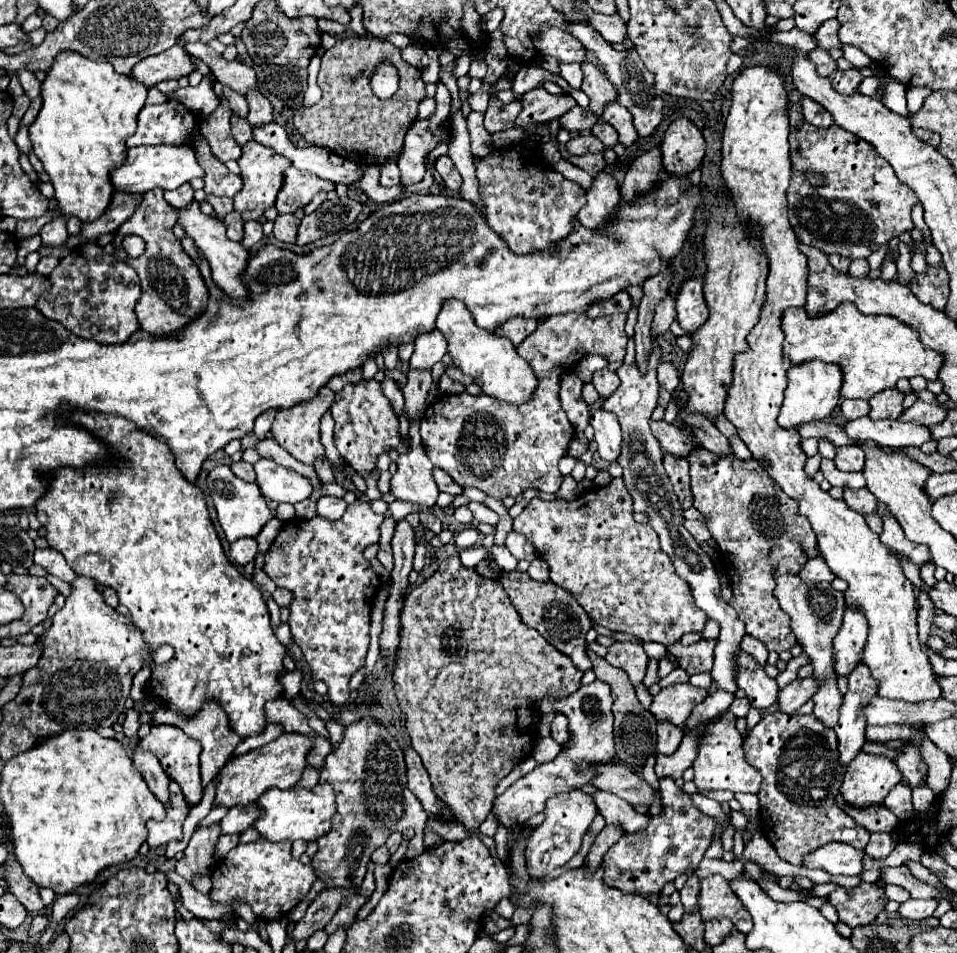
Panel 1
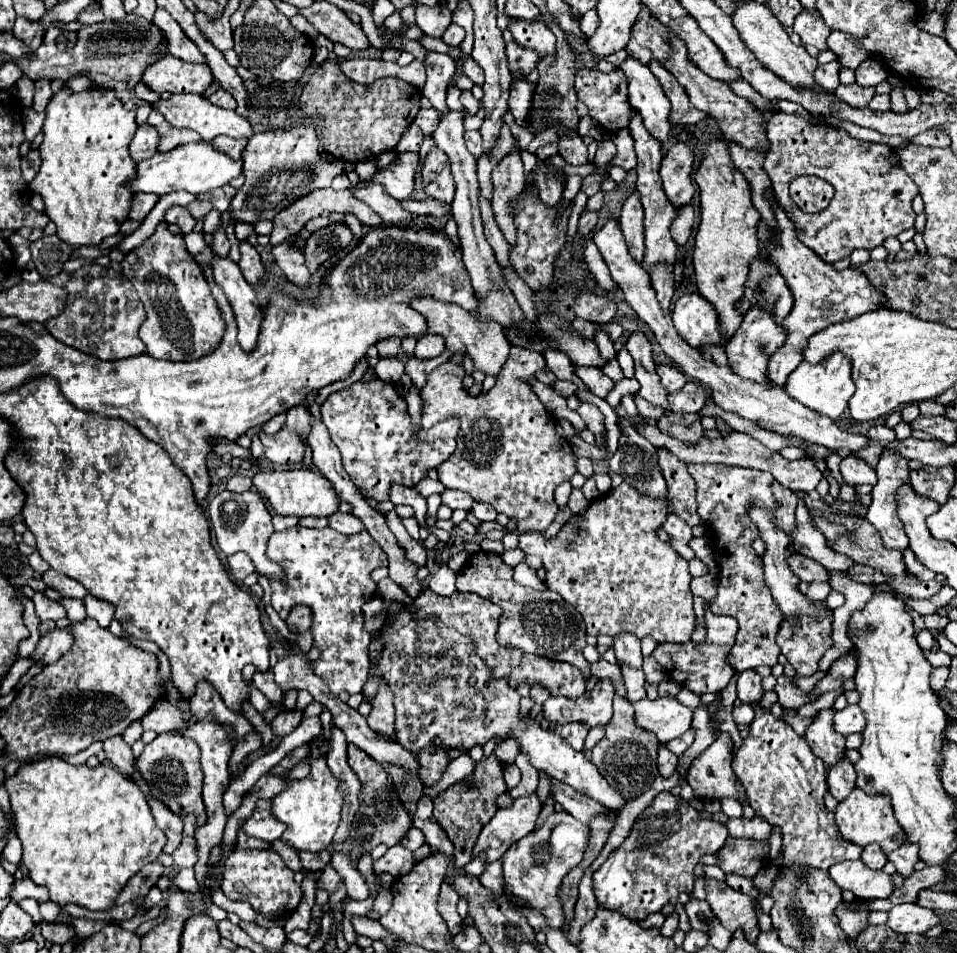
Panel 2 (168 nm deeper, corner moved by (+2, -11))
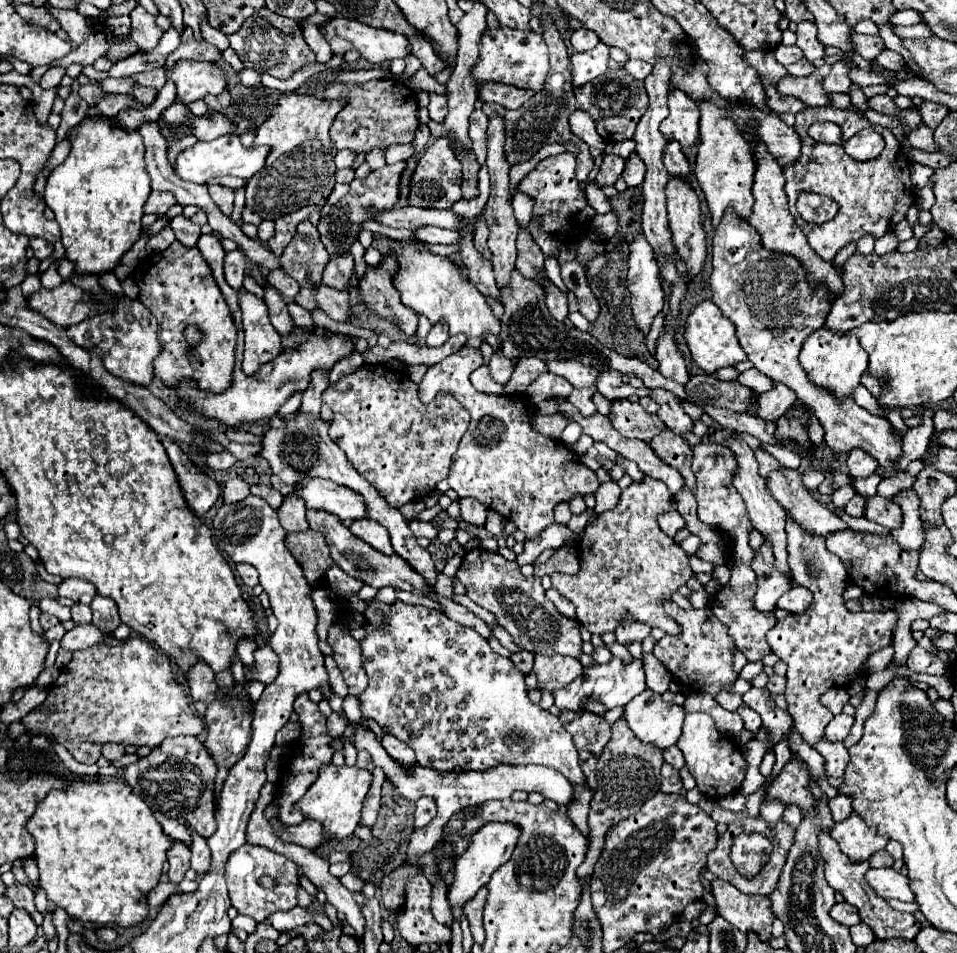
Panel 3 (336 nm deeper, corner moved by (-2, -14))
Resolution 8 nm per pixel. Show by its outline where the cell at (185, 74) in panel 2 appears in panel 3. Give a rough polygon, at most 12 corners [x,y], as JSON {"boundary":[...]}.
{"boundary":[[182,60],[168,72],[184,104],[228,86],[214,62]]}

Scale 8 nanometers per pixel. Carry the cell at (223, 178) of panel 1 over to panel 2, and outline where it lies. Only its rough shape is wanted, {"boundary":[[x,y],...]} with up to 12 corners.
{"boundary":[[232,185],[202,193],[200,201],[210,201],[222,213],[230,209],[230,201],[236,195]]}

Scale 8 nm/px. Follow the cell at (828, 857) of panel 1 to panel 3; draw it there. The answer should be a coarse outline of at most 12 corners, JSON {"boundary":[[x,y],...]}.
{"boundary":[[872,868],[866,880],[884,900],[914,902],[910,878]]}

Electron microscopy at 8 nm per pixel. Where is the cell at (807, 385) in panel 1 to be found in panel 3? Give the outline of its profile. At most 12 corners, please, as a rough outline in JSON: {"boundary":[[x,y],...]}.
{"boundary":[[822,326],[800,364],[814,384],[850,396],[868,368],[854,334]]}

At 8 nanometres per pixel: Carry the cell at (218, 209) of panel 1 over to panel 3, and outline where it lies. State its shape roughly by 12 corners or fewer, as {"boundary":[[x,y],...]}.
{"boundary":[[226,252],[224,274],[236,292],[242,290],[246,256]]}

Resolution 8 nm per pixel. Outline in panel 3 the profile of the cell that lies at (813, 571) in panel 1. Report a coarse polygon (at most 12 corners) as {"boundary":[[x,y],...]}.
{"boundary":[[790,588],[776,608],[790,614],[804,612],[812,604],[810,590]]}

